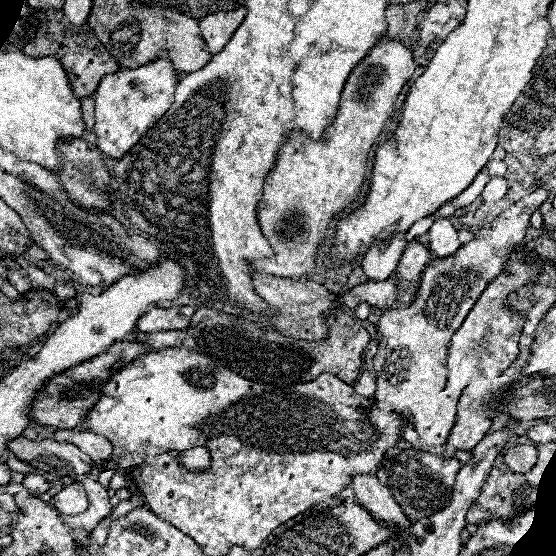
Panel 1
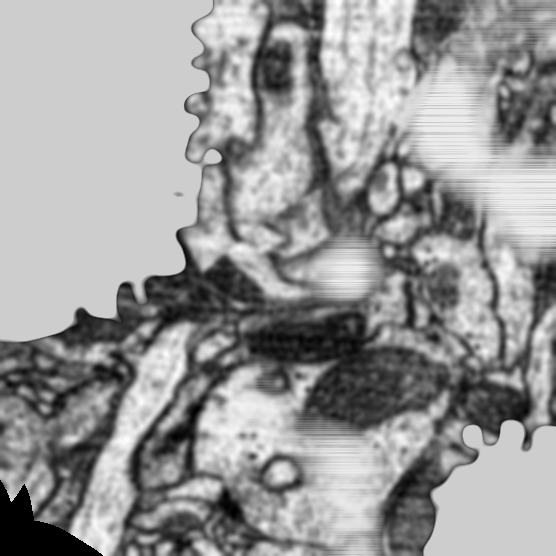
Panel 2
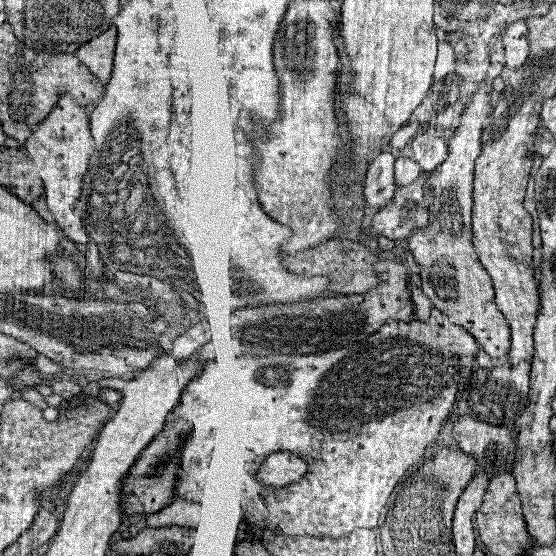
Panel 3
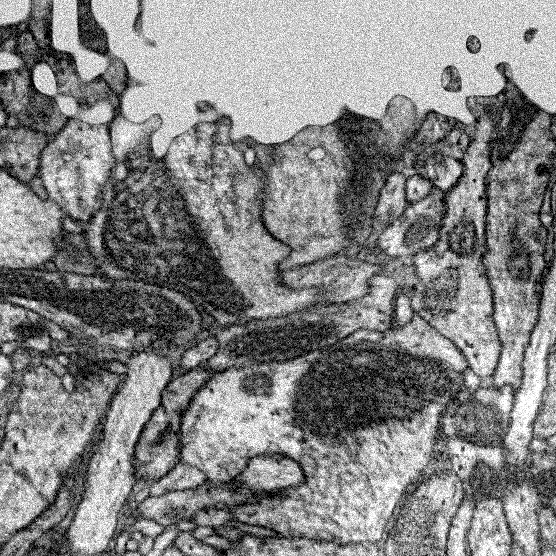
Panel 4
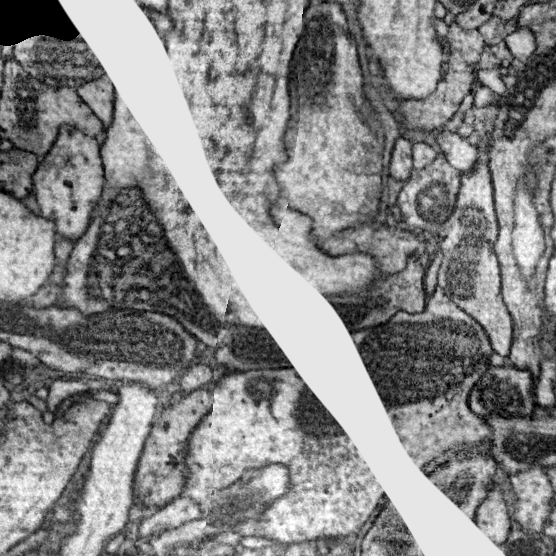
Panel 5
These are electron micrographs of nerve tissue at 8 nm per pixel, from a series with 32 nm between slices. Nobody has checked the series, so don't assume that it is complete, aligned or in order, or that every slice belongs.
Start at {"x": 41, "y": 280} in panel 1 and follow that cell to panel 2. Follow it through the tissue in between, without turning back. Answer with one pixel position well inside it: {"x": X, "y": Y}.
{"x": 63, "y": 385}

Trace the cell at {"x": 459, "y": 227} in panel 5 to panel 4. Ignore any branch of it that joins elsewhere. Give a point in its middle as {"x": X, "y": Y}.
{"x": 451, "y": 293}

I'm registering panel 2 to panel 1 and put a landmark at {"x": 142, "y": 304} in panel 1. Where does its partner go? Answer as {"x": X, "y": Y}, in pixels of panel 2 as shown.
{"x": 186, "y": 341}

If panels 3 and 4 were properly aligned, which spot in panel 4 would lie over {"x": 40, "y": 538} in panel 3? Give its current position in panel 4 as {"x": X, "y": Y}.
{"x": 60, "y": 514}

